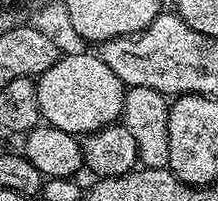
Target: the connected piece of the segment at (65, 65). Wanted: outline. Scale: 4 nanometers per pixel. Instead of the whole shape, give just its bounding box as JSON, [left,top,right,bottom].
[36,54,127,137]

